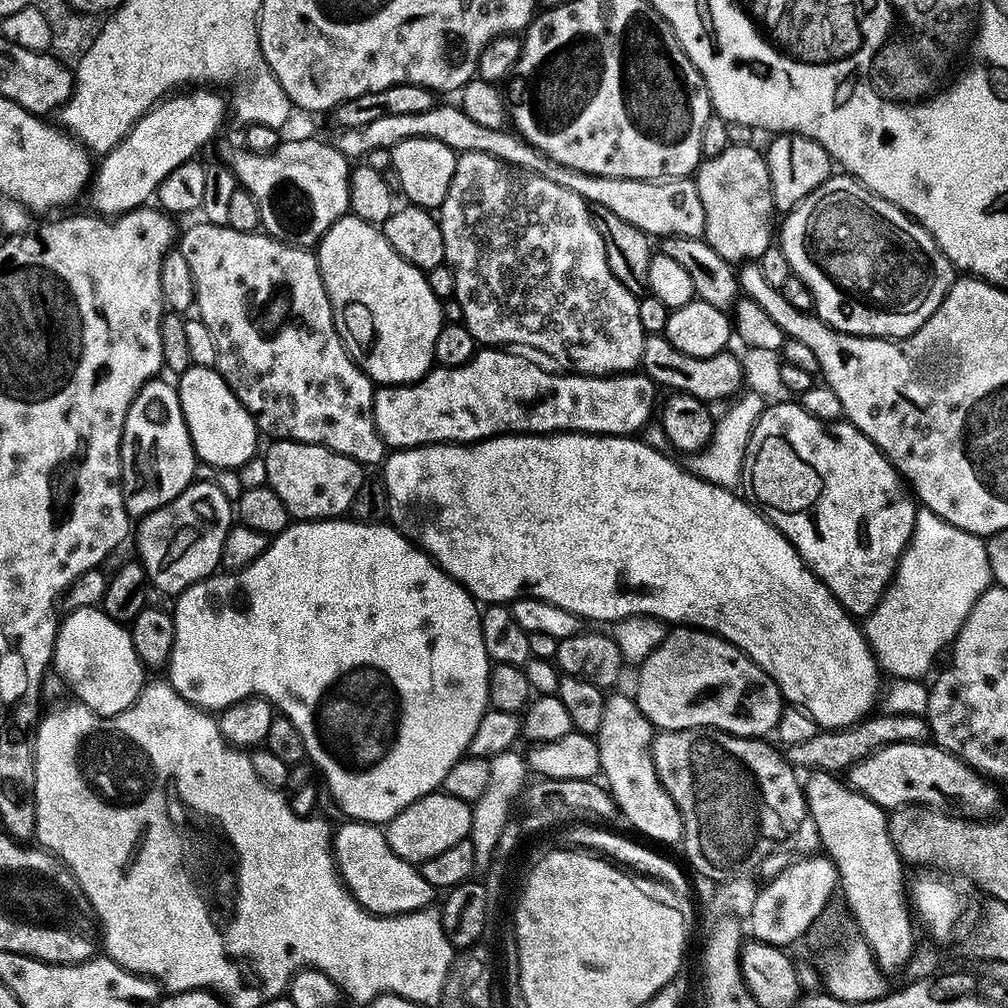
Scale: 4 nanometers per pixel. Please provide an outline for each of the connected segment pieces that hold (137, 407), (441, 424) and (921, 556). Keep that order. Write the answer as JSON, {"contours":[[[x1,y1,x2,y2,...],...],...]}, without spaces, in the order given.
{"contours":[[[164,378,150,381,134,398,130,414,126,414,120,465,124,475,124,504,132,518,143,518,162,510,197,479,198,461,182,414,180,394]],[[480,350,477,351,476,357,465,368,437,367,416,384,381,387,376,393,374,418,376,419,376,429,379,430,385,445,392,450,427,448,437,444,467,446,469,444,478,444,481,440,491,440,495,437,509,434,587,434,589,436,626,436,632,438,640,434,640,431,651,420,653,423,654,413,658,408,658,400,656,404,658,386,649,376,643,374,629,374,627,376,578,376,575,374,561,374,559,371,556,371,557,373,547,372,546,369,539,368,536,364,531,364,524,356,527,355,517,354,512,350]],[[942,518,937,520,916,520,916,529,908,549,900,557,900,567,896,569,896,579,892,581,884,601,867,617,862,631,868,638,876,662,885,673,897,680,923,681,932,663,940,656,940,651,956,643,956,635,962,630,966,618,974,610,978,598,993,587,992,567,988,557,988,545,983,539,966,530,950,526]]]}

